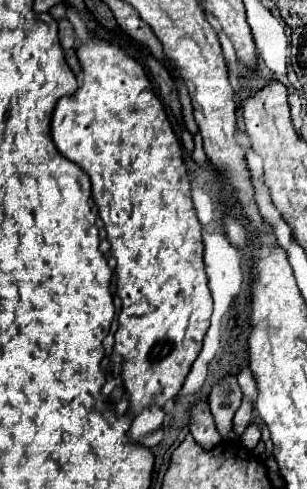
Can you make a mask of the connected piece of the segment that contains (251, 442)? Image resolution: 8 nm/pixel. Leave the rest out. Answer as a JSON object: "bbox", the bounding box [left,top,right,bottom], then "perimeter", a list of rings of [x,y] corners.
{"bbox":[240,423,260,451],"perimeter":[[[250,423],[248,431],[242,435],[240,443],[242,443],[246,449],[250,449],[250,451],[252,451],[252,449],[258,445],[258,441],[260,441],[260,429],[258,429],[258,425],[256,425],[256,423]]]}

